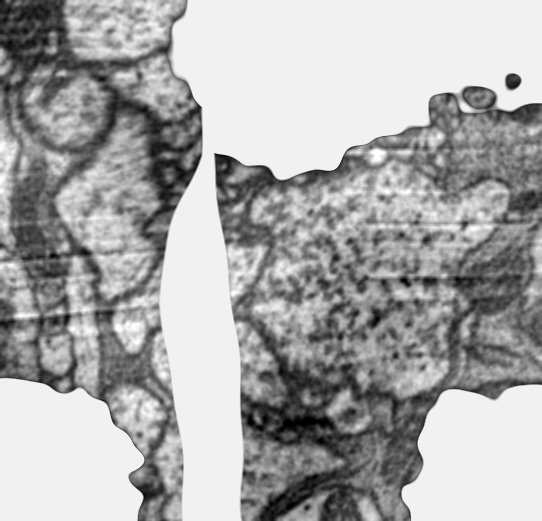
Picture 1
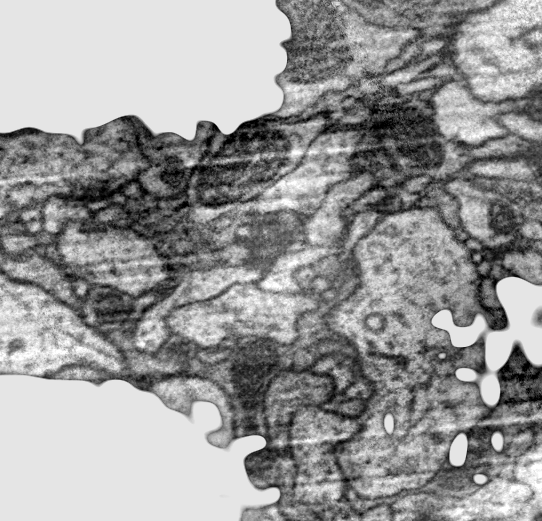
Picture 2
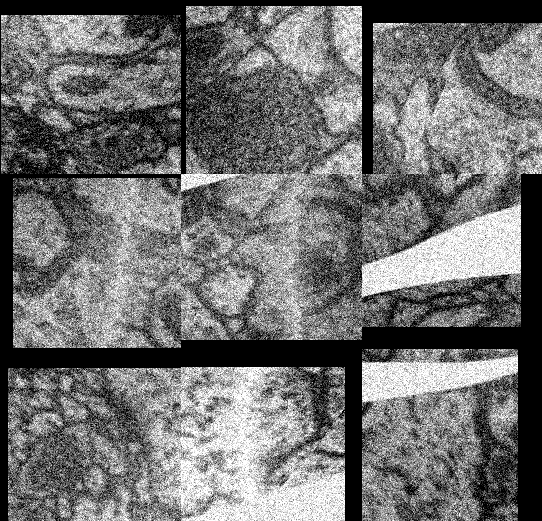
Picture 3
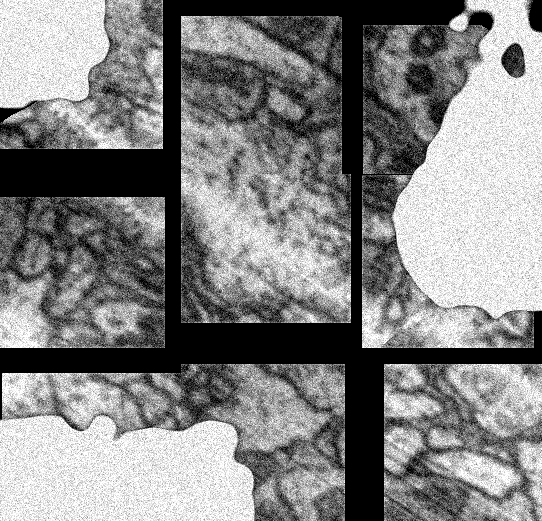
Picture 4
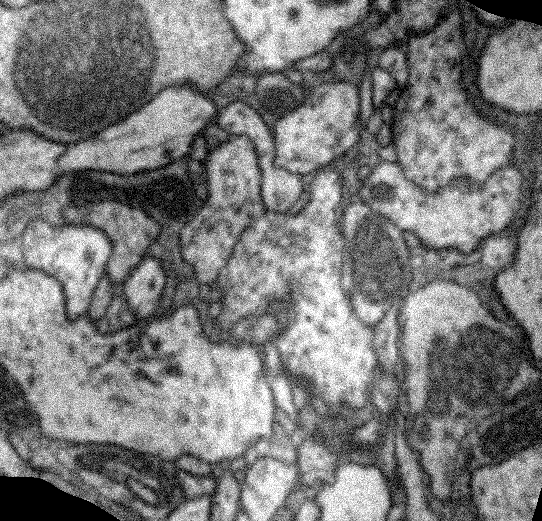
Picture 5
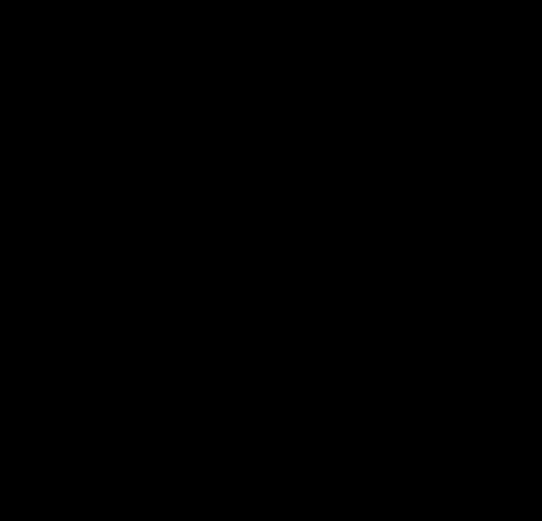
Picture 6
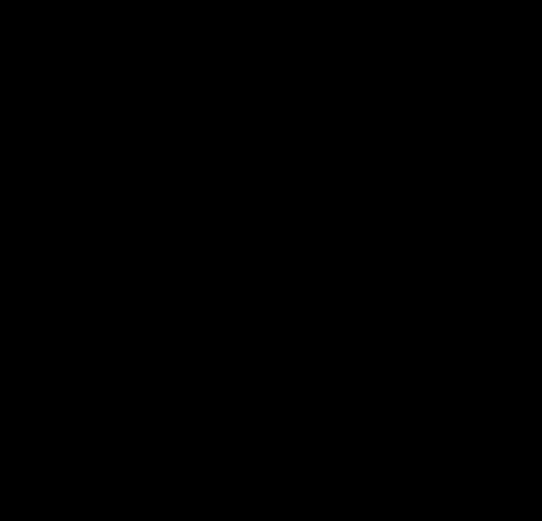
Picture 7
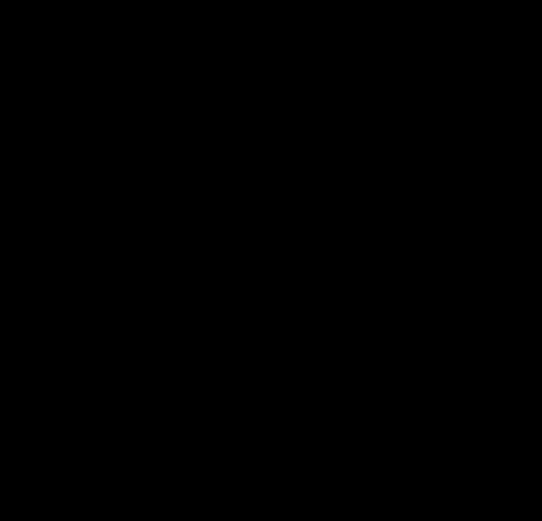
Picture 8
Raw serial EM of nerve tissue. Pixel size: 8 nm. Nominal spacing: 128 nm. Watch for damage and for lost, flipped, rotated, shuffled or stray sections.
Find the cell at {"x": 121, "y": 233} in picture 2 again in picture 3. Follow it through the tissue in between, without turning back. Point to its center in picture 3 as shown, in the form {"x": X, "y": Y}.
{"x": 365, "y": 234}

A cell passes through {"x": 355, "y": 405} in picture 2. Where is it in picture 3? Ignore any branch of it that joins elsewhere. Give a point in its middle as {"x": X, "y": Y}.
{"x": 189, "y": 272}

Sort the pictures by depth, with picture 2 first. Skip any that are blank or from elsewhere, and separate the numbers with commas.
2, 5, 3, 4, 1

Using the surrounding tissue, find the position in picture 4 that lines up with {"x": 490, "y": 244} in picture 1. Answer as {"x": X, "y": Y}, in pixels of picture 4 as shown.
{"x": 202, "y": 93}

